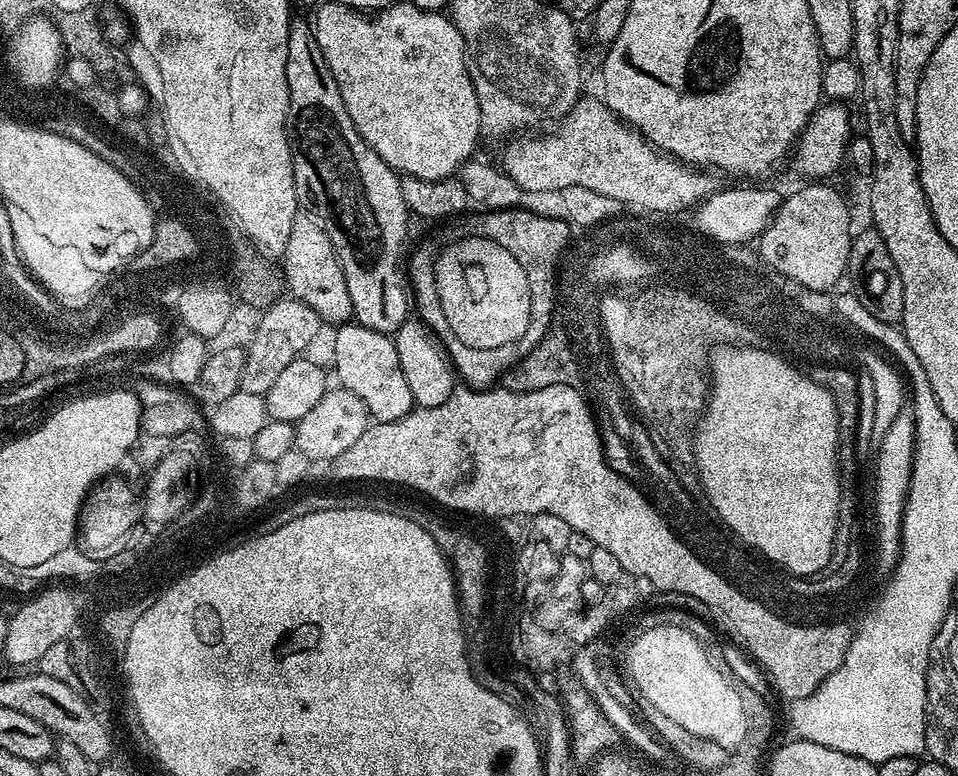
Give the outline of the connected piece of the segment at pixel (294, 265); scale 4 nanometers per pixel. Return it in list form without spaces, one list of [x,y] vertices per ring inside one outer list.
[[[296,215],[294,226],[290,226],[290,240],[286,242],[286,249],[288,292],[318,313],[321,321],[333,326],[349,323],[353,319],[352,303],[350,292],[346,290],[344,271],[327,230],[315,215]]]

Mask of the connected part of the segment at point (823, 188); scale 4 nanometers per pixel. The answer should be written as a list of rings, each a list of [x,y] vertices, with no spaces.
[[[808,182],[805,188],[783,197],[776,215],[768,227],[760,233],[758,244],[764,249],[766,265],[773,273],[782,275],[788,280],[798,283],[804,290],[817,294],[820,291],[835,289],[835,284],[849,271],[848,259],[850,246],[854,235],[852,228],[852,212],[844,201],[844,196],[836,188],[831,188],[828,182]]]

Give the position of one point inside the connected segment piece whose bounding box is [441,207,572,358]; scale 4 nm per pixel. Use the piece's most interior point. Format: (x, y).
(535, 240)

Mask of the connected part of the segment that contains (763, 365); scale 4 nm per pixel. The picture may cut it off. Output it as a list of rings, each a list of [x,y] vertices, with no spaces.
[[[722,354],[718,360],[718,395],[711,400],[709,420],[704,420],[702,443],[696,448],[696,474],[704,472],[704,484],[708,484],[708,492],[712,492],[712,500],[716,500],[716,508],[740,536],[748,536],[752,544],[760,544],[768,556],[776,556],[776,560],[784,560],[784,564],[792,564],[792,568],[800,568],[800,572],[812,572],[820,568],[820,564],[833,563],[832,543],[838,522],[840,509],[840,466],[838,449],[840,447],[840,427],[838,414],[834,406],[834,398],[825,388],[819,388],[811,375],[803,376],[791,363],[780,358],[765,358],[762,354]]]

